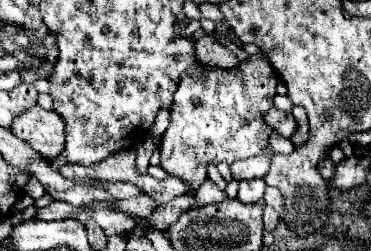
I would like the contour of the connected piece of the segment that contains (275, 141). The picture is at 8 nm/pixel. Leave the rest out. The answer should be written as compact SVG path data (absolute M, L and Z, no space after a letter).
M272 131L272 135L270 135L270 147L276 151L276 153L282 153L282 155L288 155L288 153L292 153L292 149L294 149L294 145L292 145L292 141L290 139L284 139L284 137L280 137L280 133L276 133L276 131Z

